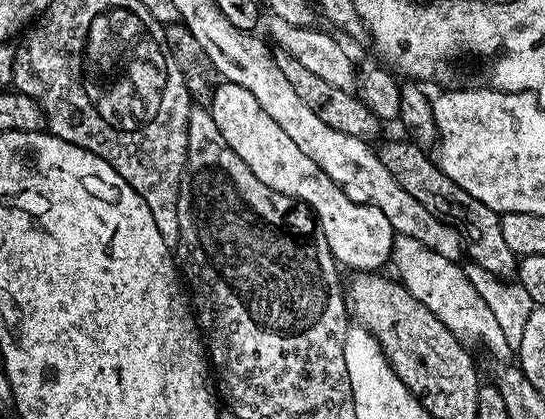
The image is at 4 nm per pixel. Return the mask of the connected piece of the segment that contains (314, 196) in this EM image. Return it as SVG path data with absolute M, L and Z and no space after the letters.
M221 82L212 98L210 110L214 117L214 125L218 125L222 137L226 137L226 145L230 145L230 149L234 149L234 153L238 153L238 157L242 157L242 161L250 165L250 173L254 173L254 177L258 177L262 185L270 185L270 189L289 195L290 198L298 199L307 207L311 207L319 220L328 248L331 249L333 257L341 268L349 267L352 273L376 273L383 268L380 267L383 263L387 264L391 260L394 232L390 223L381 217L364 219L365 208L352 201L342 188L336 185L314 161L310 161L310 158L306 157L290 138L286 137L285 130L262 109L262 106L258 105L253 93L240 85Z

